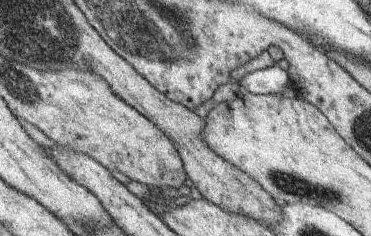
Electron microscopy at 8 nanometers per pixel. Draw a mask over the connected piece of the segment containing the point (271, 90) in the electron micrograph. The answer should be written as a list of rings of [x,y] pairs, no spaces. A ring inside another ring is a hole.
[[[274,65],[246,74],[239,81],[241,87],[254,95],[281,94],[292,87],[289,72]]]

